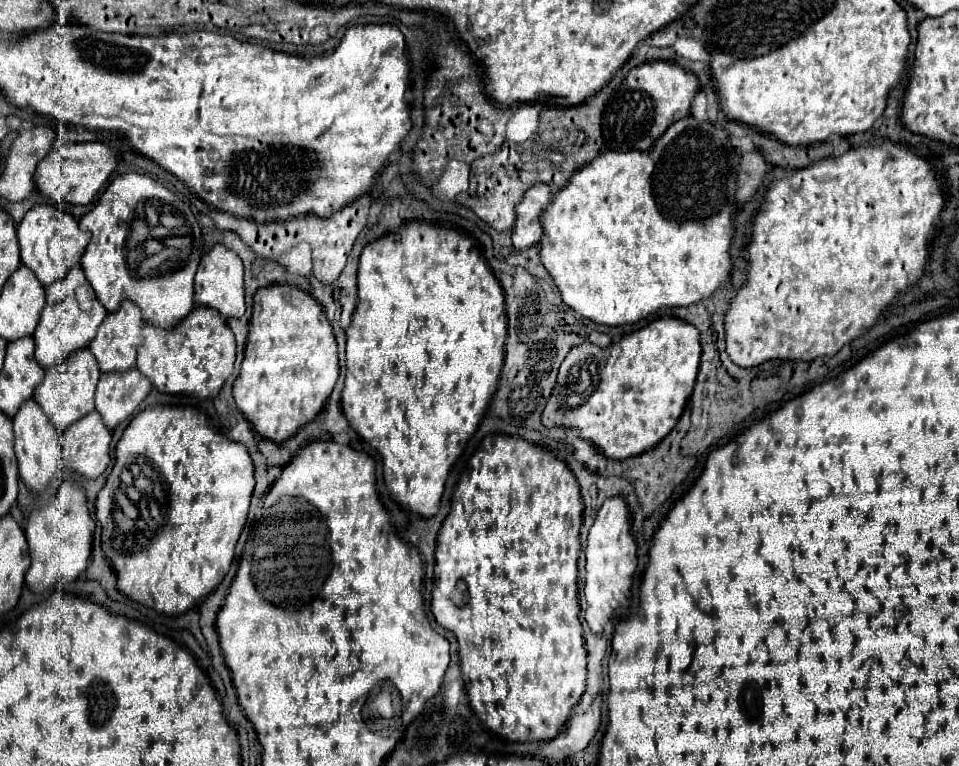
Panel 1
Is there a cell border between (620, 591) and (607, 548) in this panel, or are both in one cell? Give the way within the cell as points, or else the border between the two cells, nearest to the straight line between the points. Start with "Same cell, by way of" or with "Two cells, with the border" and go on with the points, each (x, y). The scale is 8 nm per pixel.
Same cell, by way of (610, 571)

